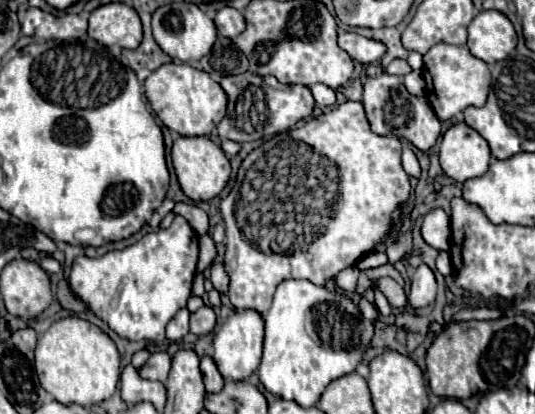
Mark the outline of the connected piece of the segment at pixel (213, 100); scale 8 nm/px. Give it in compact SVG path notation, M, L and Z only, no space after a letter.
M167 63L145 79L145 97L165 127L179 135L209 135L225 115L227 93L205 71L187 63Z

